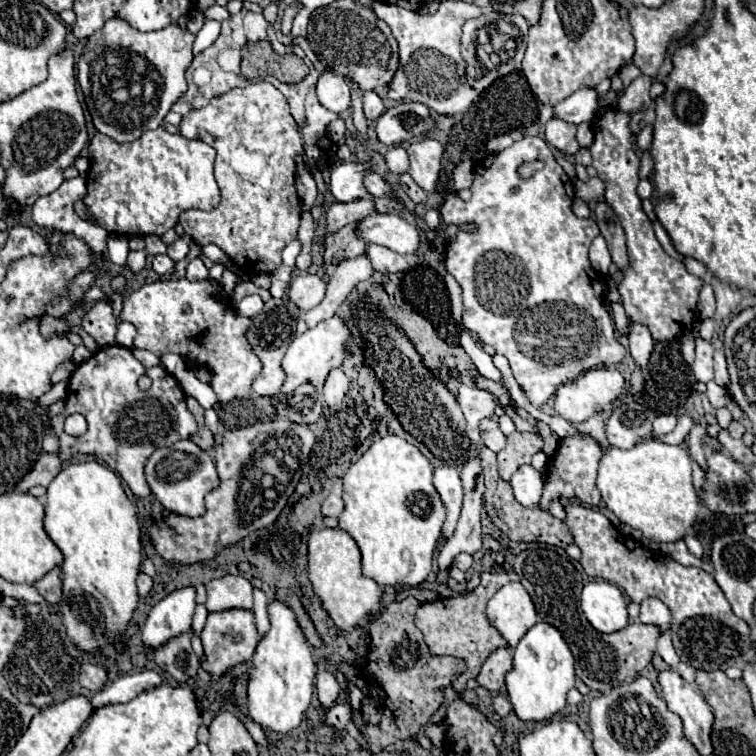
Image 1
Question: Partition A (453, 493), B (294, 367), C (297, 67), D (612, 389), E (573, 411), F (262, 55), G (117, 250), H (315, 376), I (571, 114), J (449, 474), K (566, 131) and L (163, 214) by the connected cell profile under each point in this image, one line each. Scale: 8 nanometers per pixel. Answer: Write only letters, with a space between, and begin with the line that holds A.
A J
B H
C F
D E
G
I
K
L

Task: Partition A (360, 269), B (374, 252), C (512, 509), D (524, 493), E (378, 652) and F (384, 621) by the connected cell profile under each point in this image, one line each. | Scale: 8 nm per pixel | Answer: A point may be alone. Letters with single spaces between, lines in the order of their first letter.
A
B
C
D
E F

